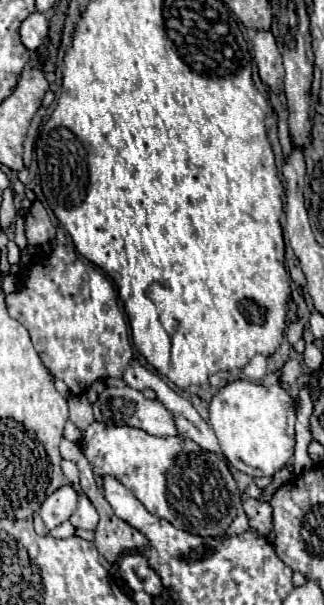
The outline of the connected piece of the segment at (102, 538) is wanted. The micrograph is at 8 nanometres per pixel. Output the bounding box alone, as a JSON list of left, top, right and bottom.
[60,438,148,564]

